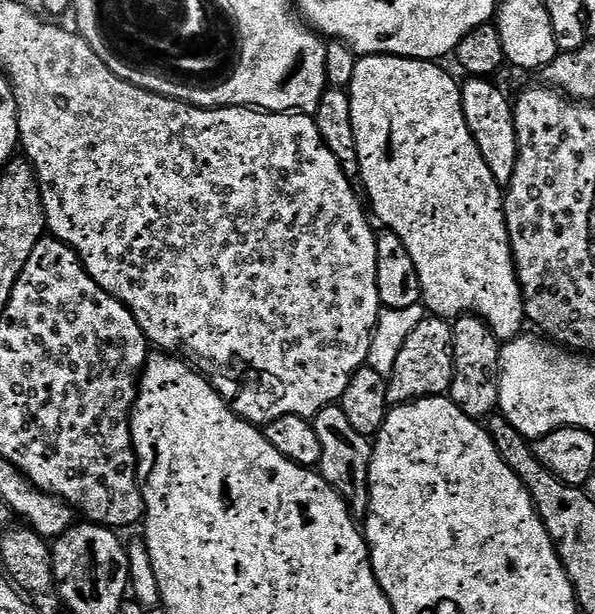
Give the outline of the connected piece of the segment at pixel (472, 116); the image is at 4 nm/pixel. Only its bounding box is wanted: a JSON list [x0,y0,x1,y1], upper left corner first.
[459,77,519,187]

